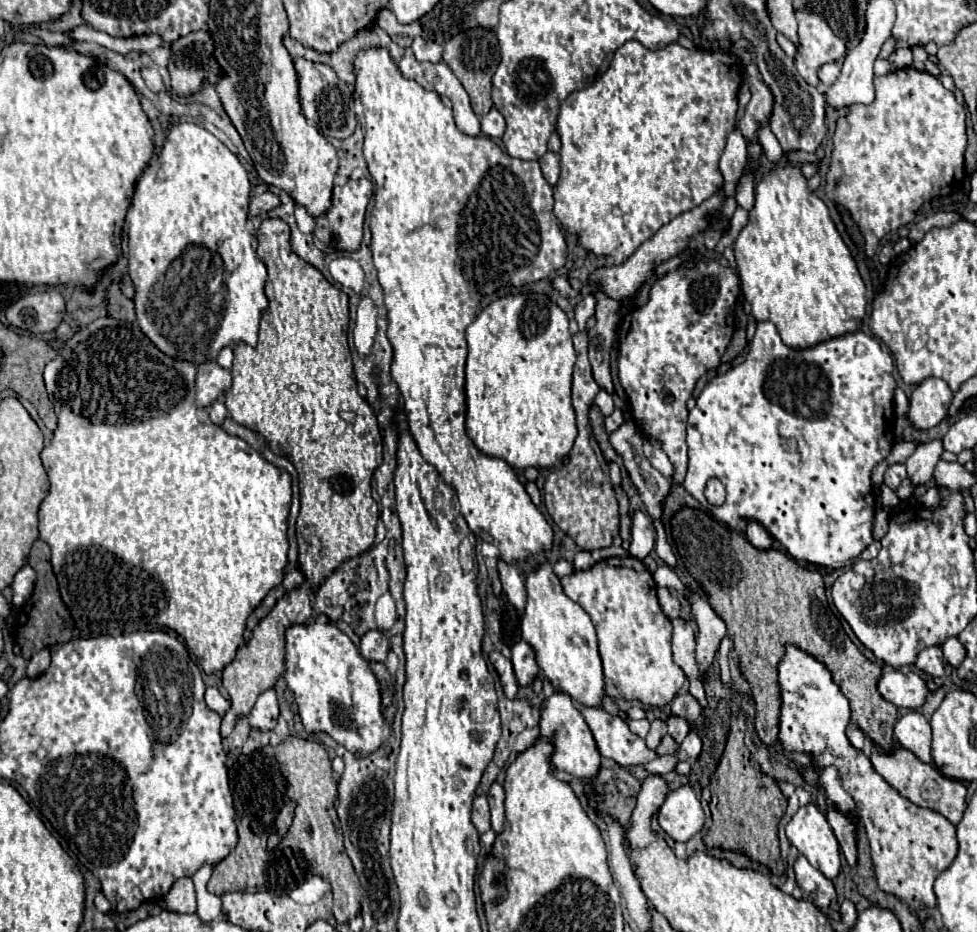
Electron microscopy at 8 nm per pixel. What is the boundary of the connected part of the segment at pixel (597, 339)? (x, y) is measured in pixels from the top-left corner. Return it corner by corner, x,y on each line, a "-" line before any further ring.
601,290
595,292
597,298
597,324
589,330
589,362
593,368
595,382
613,394
613,378
611,378
611,346
617,338
617,322
619,322
619,302
613,298
605,298

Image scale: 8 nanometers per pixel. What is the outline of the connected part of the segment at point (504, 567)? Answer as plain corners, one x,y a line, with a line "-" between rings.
499,560
499,578
503,584
503,592
507,594
507,600
521,612
527,602
527,592
525,592
525,580
519,574
517,566

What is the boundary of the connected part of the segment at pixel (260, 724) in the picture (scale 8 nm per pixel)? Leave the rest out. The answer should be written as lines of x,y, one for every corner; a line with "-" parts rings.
267,690
267,692
263,692
257,698
257,702
251,708
247,720
249,720
249,726
251,728
261,730
261,732
267,732
267,730
273,730
275,728
277,716
279,716
279,706
277,706
275,692
273,690

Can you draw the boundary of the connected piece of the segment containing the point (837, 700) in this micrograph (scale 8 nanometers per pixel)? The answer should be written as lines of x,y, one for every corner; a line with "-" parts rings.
785,644
785,654
777,664
779,674
779,690
781,690
781,710
779,710
779,746
787,754
805,752
811,756
811,764
817,770
823,770
827,766
835,766
839,770
839,780
845,788
845,792
855,800
857,812
861,816
861,822
865,826
869,844
871,844
871,858
875,864
875,876
877,884
883,892
897,896
899,900
907,902
911,910
917,908
933,908
935,906
935,894
933,894
933,878
941,874
941,870
947,870
957,856
957,838
955,838
955,826
939,812
931,808
921,808
901,796
893,786
889,786
881,774
873,770
871,760
857,748
851,746
845,730
849,726
849,700
843,696
841,688
833,682
831,672
823,662
813,658
811,654
803,652
801,648
793,644

